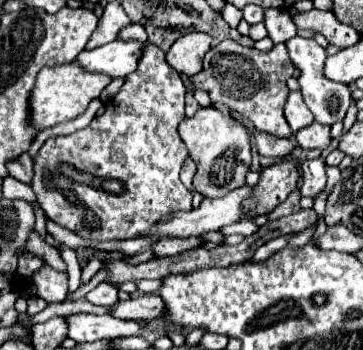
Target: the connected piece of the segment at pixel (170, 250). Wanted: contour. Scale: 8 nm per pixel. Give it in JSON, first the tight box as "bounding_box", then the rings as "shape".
{"bounding_box":[154,237,204,257],"shape":[[[188,237],[188,239],[166,239],[166,241],[158,241],[154,245],[154,253],[156,257],[174,257],[180,255],[188,249],[196,249],[202,247],[204,241],[200,237]]]}

